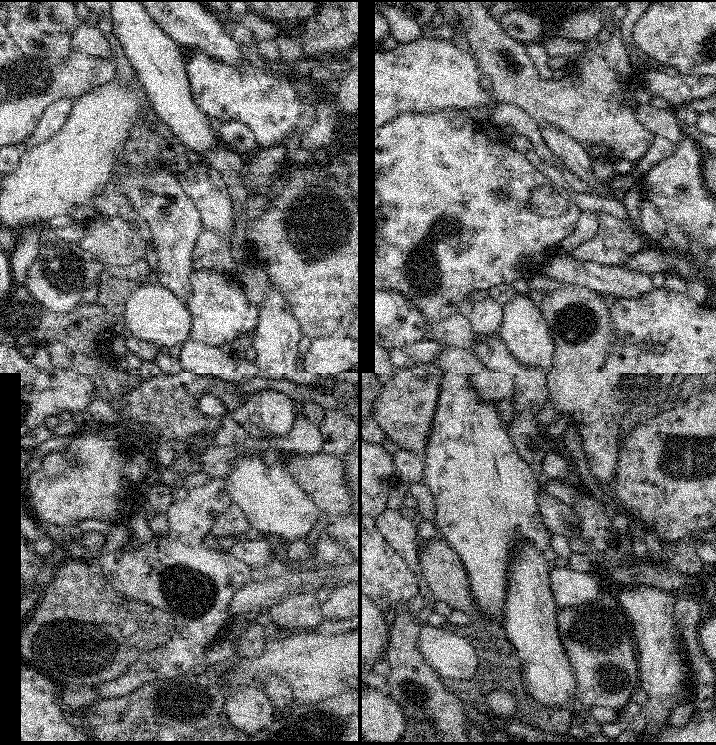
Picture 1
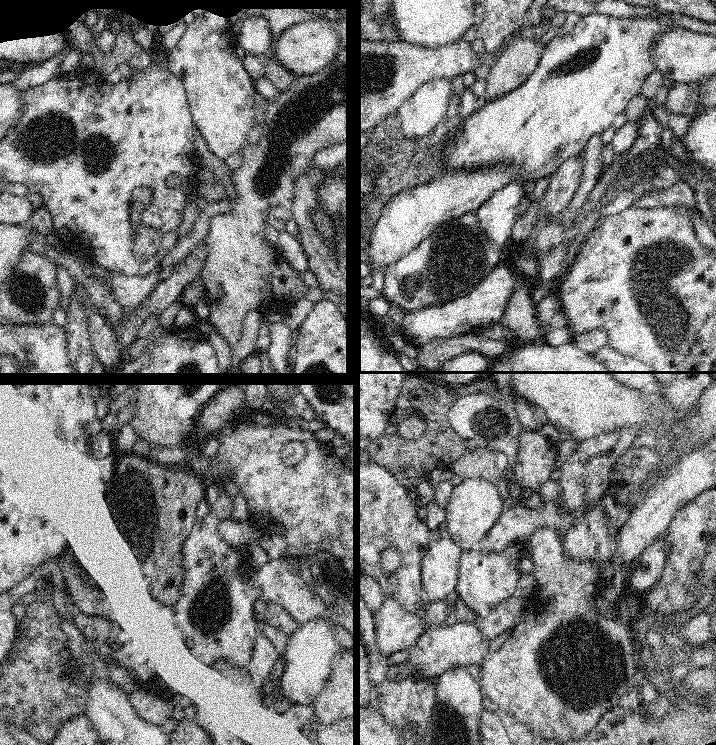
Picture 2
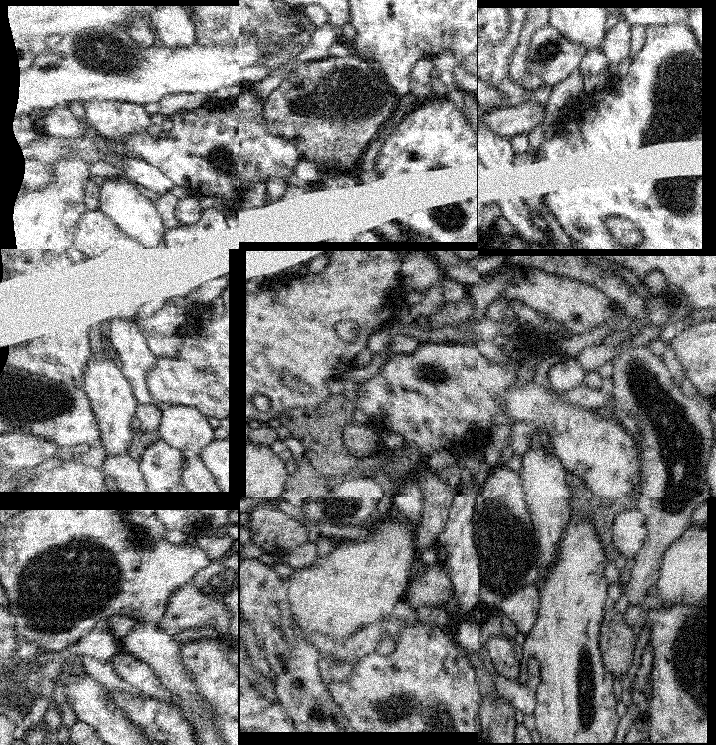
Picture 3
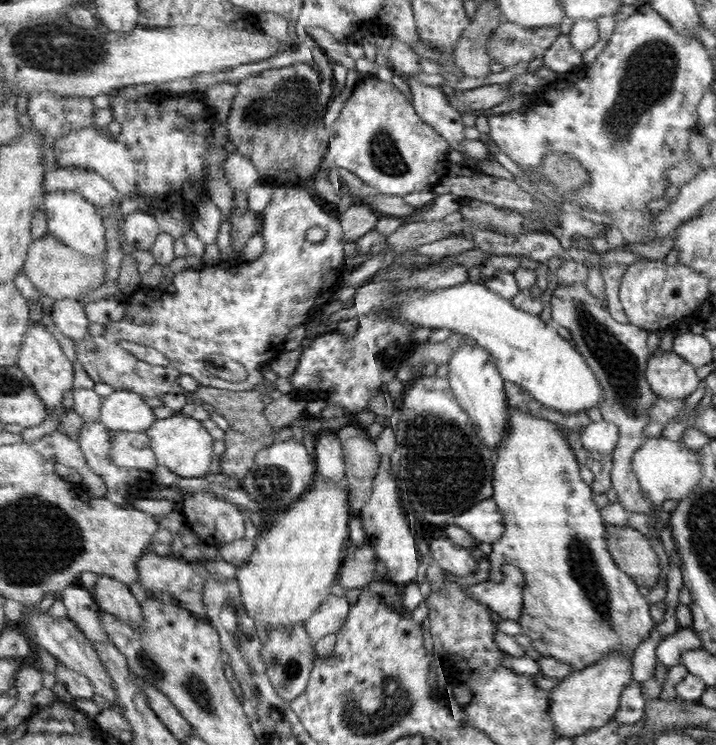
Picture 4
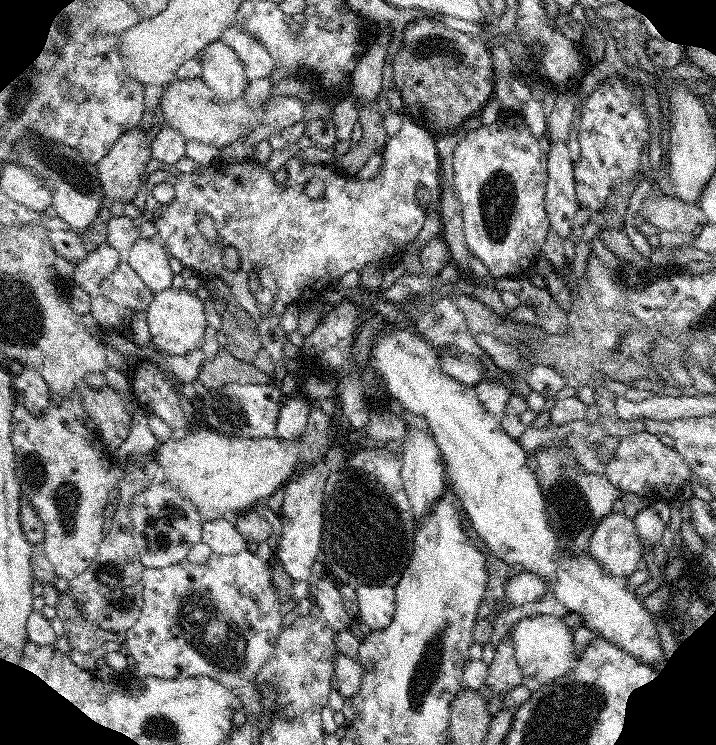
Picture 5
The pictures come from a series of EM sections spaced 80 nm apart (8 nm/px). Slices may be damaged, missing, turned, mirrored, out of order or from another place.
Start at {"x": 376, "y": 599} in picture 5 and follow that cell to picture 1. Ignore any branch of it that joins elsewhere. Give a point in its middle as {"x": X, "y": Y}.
{"x": 568, "y": 588}

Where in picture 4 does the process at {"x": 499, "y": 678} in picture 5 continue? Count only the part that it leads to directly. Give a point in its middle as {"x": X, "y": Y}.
{"x": 616, "y": 351}

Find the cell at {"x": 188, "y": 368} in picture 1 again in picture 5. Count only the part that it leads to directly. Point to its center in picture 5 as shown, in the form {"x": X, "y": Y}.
{"x": 150, "y": 261}

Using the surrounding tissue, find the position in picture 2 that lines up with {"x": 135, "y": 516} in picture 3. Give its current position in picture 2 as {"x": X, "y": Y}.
{"x": 512, "y": 617}

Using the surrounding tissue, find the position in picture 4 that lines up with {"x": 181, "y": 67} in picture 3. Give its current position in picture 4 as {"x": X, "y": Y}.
{"x": 129, "y": 57}

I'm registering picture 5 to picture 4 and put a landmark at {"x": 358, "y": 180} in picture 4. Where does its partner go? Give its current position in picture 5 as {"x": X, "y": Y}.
{"x": 461, "y": 210}

